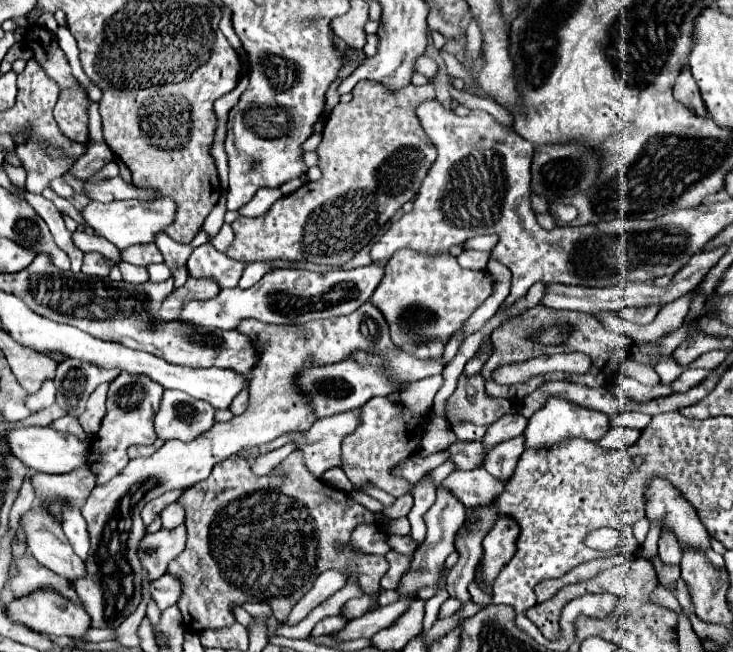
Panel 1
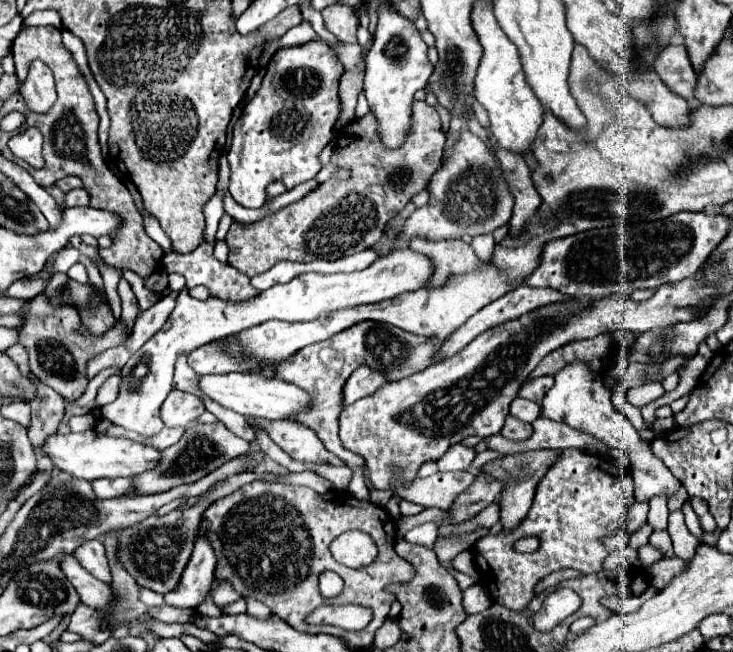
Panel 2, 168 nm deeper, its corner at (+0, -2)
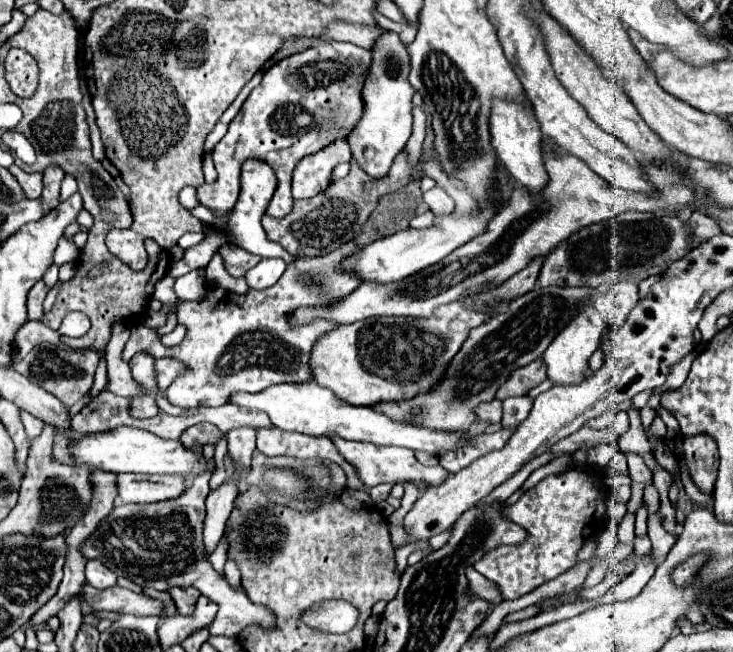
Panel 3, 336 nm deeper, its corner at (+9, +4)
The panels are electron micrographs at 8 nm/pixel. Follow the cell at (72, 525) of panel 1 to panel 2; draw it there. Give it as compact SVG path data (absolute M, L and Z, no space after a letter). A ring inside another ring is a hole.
M101 539L81 543L73 555L93 577L109 583L109 565L105 559L105 547L103 547Z

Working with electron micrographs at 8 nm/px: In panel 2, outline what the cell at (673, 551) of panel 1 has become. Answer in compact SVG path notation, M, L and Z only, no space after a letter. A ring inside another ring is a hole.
M651 499L649 501L649 519L647 523L653 529L667 529L667 517L669 517L669 509L667 509L667 499Z

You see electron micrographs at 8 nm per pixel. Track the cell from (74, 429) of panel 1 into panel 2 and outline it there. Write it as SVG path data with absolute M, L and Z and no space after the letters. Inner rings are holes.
M91 411L87 415L81 415L81 417L71 417L69 419L69 429L73 433L85 433L85 431L93 431L95 425L99 421L99 411Z

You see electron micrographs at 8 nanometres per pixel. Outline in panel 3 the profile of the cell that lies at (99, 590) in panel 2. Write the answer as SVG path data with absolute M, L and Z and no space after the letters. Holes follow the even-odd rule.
M84 585L84 599L94 611L116 611L116 613L132 613L132 615L164 615L164 603L158 599L152 599L144 593L134 593L124 587L116 589L92 589L90 585Z

